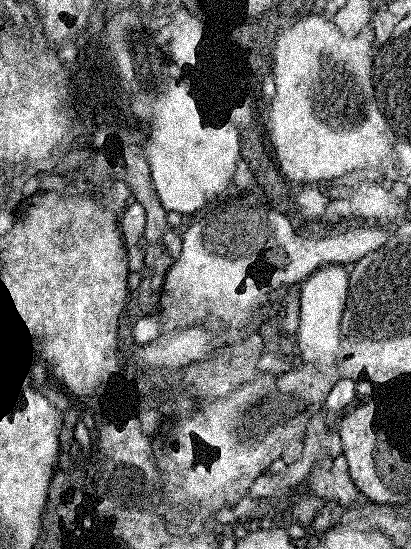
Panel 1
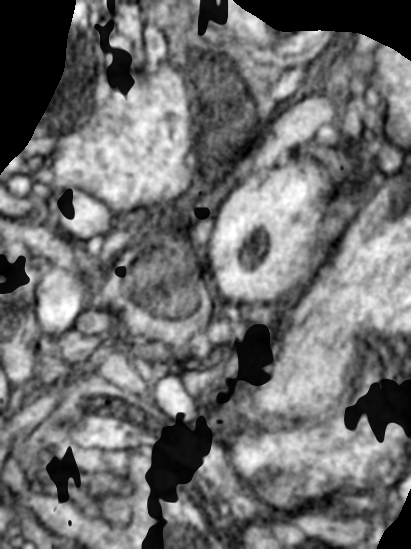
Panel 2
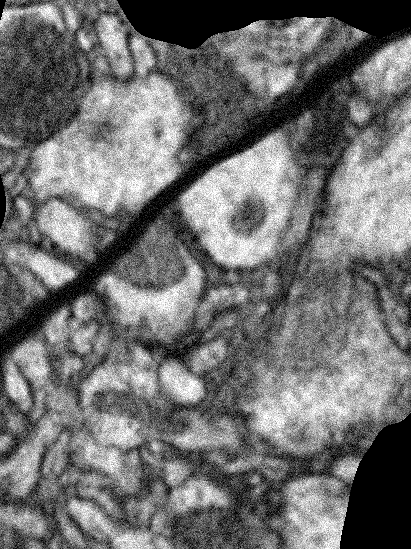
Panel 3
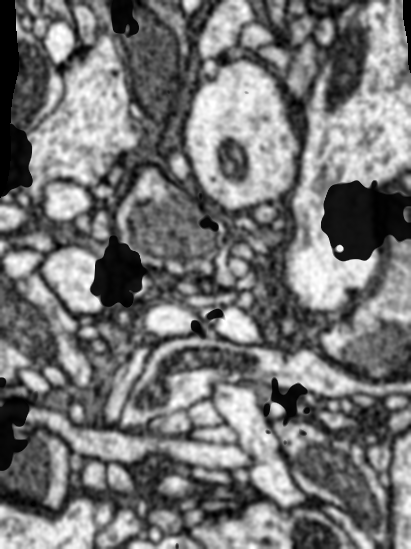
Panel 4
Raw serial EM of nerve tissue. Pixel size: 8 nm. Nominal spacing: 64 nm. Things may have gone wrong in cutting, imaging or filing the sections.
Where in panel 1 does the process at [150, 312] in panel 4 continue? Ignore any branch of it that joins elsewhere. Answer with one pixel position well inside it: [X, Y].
[173, 350]

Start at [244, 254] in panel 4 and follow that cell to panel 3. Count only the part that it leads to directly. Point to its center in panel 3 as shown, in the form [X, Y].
[223, 298]

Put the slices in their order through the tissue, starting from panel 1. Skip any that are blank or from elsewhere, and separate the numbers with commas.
1, 3, 2, 4

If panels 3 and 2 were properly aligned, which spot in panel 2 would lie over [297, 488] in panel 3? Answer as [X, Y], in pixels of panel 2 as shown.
[257, 531]

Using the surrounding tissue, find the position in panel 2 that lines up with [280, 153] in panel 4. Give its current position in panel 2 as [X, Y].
[300, 261]

